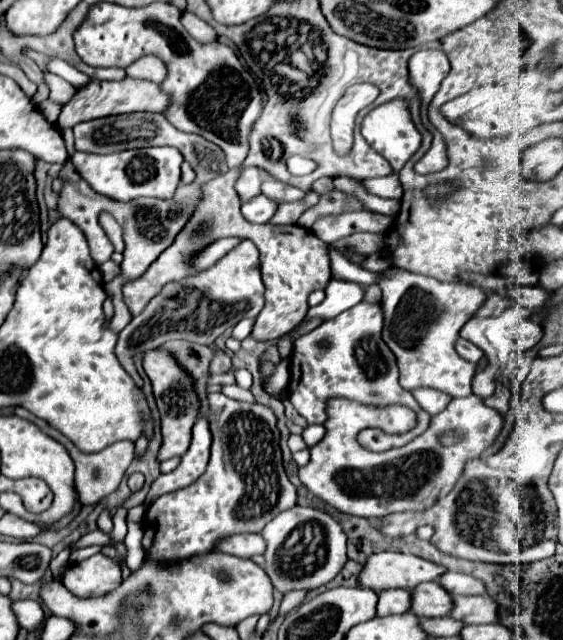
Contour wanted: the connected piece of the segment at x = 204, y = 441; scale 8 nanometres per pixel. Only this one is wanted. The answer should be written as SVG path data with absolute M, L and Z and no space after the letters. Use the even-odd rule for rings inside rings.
M201 417L193 427L193 441L189 451L181 457L181 465L171 473L165 473L153 481L147 493L147 503L157 501L165 493L177 491L181 487L189 487L201 473L205 473L205 467L209 463L211 441L213 437L209 429L209 419Z

